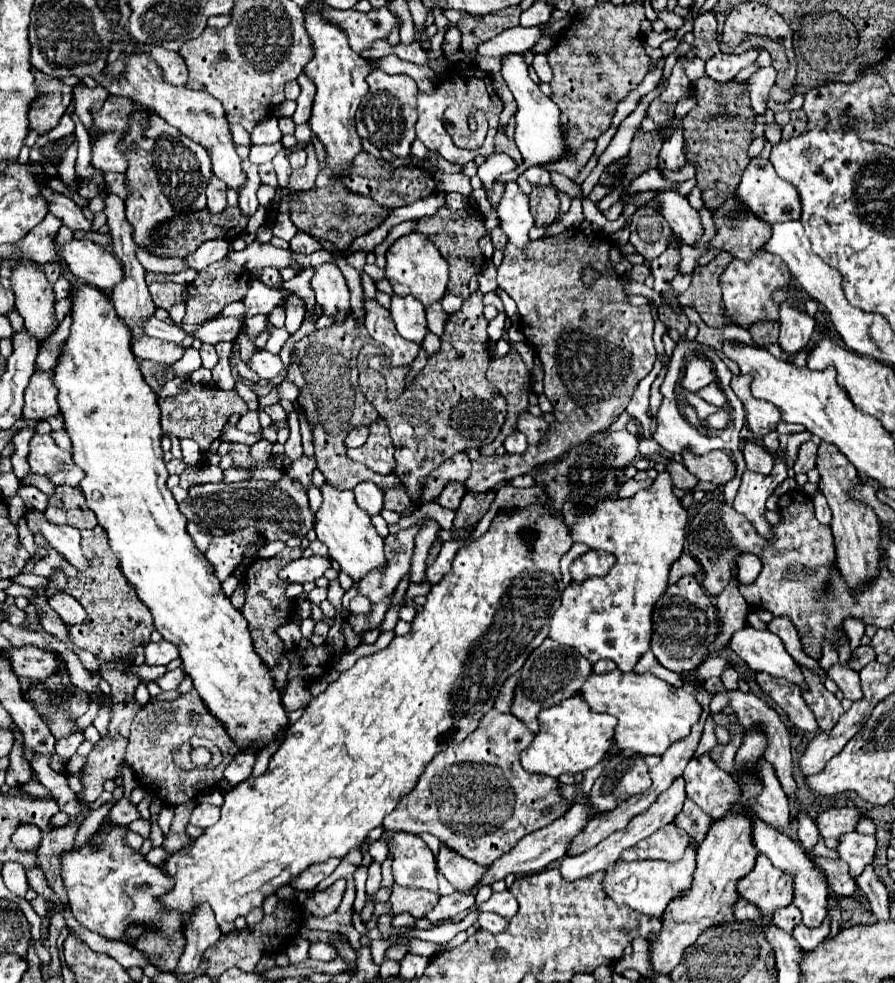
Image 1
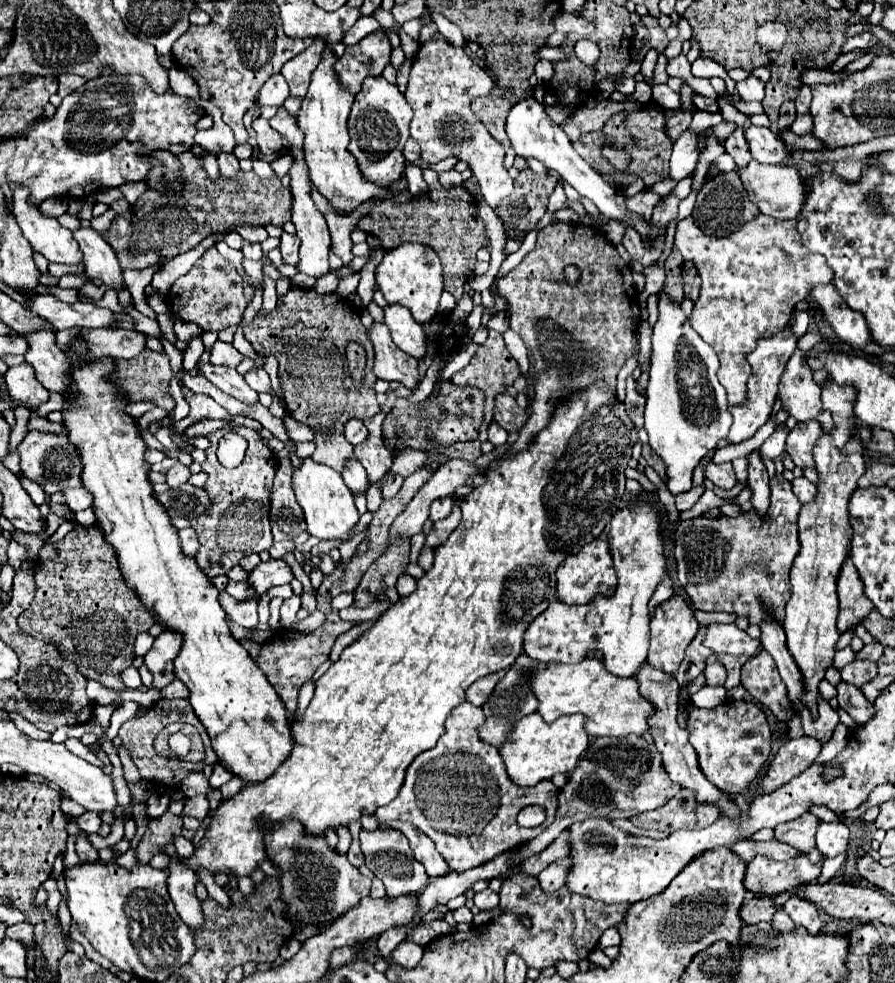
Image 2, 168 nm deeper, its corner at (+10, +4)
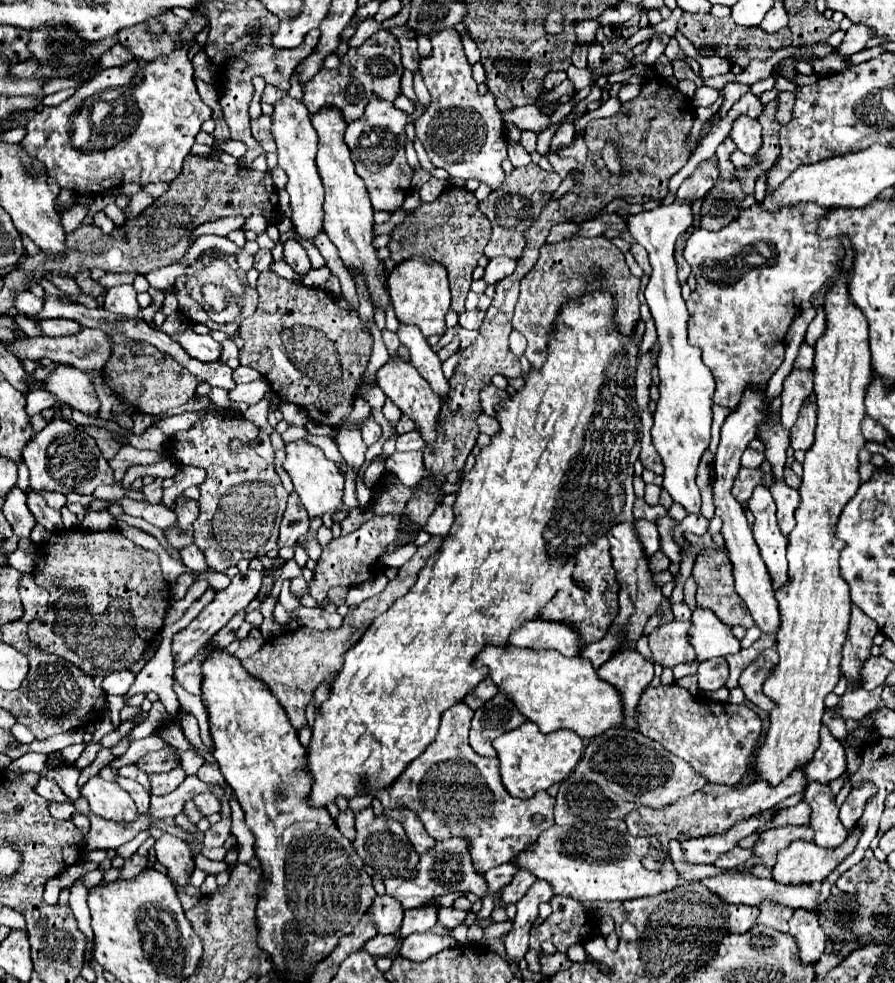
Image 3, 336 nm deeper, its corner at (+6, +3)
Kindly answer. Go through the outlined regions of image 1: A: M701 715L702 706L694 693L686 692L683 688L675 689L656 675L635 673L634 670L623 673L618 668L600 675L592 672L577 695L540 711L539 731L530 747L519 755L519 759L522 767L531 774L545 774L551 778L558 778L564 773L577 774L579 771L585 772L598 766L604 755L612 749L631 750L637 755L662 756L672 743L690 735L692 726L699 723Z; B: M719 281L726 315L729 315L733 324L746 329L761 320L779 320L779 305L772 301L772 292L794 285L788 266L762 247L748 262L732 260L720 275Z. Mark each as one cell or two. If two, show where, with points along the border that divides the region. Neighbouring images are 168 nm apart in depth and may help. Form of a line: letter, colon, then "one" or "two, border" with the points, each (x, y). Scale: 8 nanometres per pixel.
A: two, border (578, 693), (592, 710), (609, 713), (617, 721), (613, 735), (614, 748)
B: one

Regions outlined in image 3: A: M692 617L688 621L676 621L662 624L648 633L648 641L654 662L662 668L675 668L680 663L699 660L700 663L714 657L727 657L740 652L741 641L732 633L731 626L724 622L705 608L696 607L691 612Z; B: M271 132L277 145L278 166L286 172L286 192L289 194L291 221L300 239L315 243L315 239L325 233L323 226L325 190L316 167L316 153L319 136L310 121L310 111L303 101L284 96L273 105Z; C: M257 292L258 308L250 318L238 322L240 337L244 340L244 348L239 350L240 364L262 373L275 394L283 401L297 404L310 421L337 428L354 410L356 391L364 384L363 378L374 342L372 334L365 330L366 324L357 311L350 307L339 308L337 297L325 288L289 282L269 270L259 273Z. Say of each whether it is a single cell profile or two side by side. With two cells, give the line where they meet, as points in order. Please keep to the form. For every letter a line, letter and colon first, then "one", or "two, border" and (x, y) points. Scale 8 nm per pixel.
A: two, border (691, 619), (688, 638), (689, 643), (694, 648), (696, 658)
B: one
C: one

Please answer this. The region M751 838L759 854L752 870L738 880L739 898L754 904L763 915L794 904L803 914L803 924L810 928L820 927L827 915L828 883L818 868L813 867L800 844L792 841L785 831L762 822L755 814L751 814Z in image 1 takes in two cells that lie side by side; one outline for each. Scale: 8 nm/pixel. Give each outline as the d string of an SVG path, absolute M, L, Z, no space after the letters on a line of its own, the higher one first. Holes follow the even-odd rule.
M751 814L751 838L759 854L766 855L766 858L772 862L772 866L792 874L794 893L792 904L803 914L803 924L810 928L820 927L827 915L828 883L823 880L823 875L818 872L818 868L813 867L813 863L810 862L810 858L804 853L800 844L792 841L785 831L779 831L778 828L762 822L755 814Z
M758 854L752 870L738 880L737 892L739 898L769 915L792 904L793 876L772 866L766 855Z

